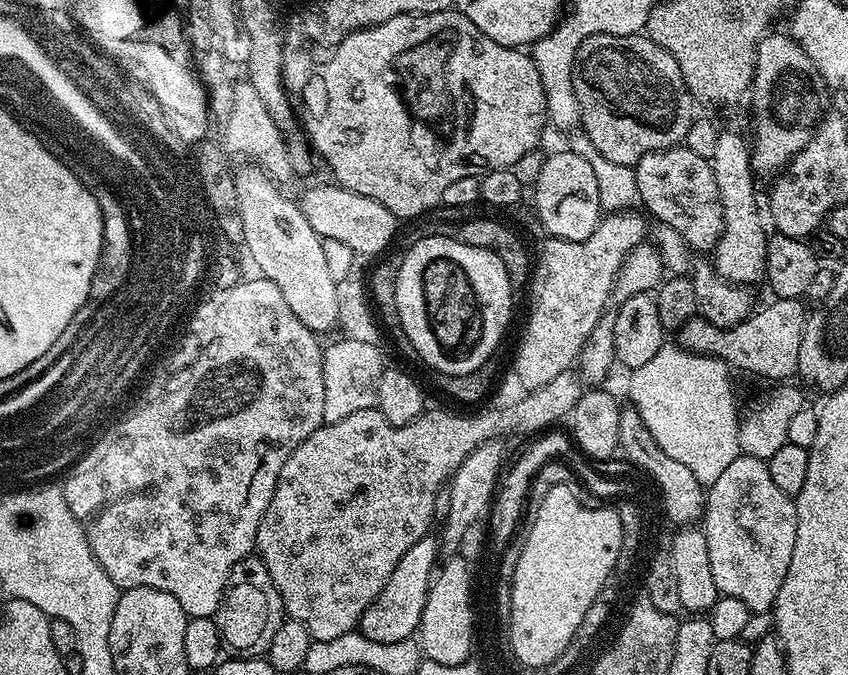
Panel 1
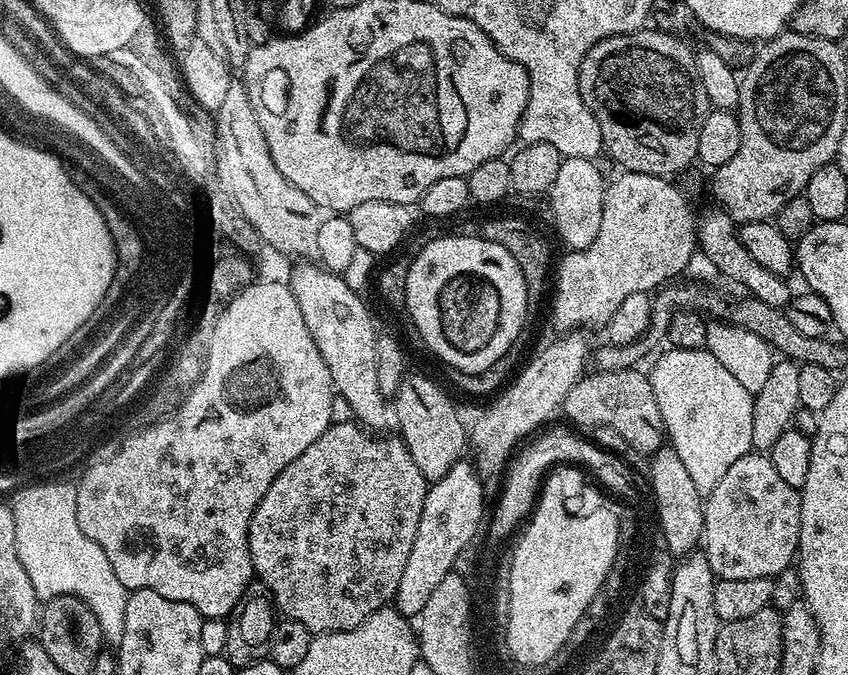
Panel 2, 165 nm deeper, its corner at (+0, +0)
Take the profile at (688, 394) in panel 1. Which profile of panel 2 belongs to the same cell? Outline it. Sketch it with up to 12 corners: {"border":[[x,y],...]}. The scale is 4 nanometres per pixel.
{"border":[[705,347],[650,371],[697,490],[753,451],[754,394]]}

